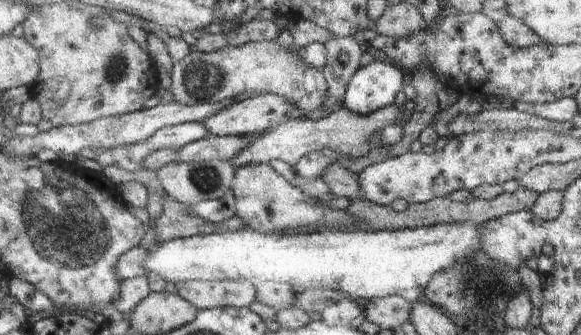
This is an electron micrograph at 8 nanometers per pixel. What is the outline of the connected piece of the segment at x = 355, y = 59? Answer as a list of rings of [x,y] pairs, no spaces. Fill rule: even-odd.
[[[338,36],[324,46],[327,48],[328,62],[322,70],[326,75],[328,90],[322,109],[331,113],[344,106],[349,82],[363,65],[365,48],[353,37]]]

